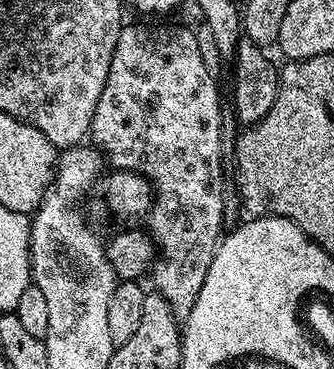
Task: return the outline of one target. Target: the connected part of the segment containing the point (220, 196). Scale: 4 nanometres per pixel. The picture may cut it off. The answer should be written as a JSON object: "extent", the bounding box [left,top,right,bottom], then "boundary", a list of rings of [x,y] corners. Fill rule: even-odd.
{"extent":[90,23,227,322],"boundary":[[[124,23],[121,34],[117,38],[117,50],[113,52],[113,62],[109,66],[109,78],[105,82],[105,90],[101,90],[101,98],[97,102],[97,110],[93,114],[90,130],[94,147],[106,157],[112,169],[139,172],[148,180],[155,192],[155,201],[151,203],[149,233],[155,242],[157,255],[149,276],[155,279],[154,291],[169,302],[172,314],[180,322],[186,322],[193,306],[197,306],[197,294],[201,294],[201,286],[205,286],[205,274],[209,274],[209,266],[215,257],[215,250],[225,232],[223,211],[227,208],[227,184],[223,181],[223,104],[219,101],[219,84],[211,72],[214,72],[212,65],[206,64],[201,58],[201,49],[198,46],[194,27],[186,28],[183,24]]]}

